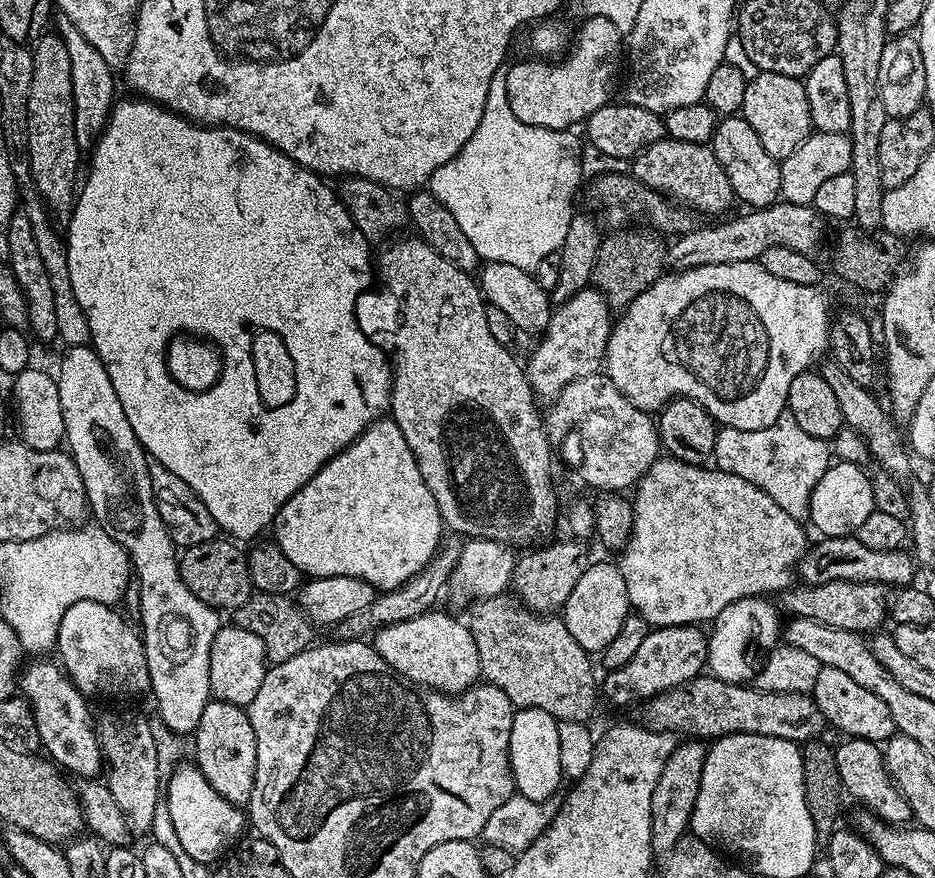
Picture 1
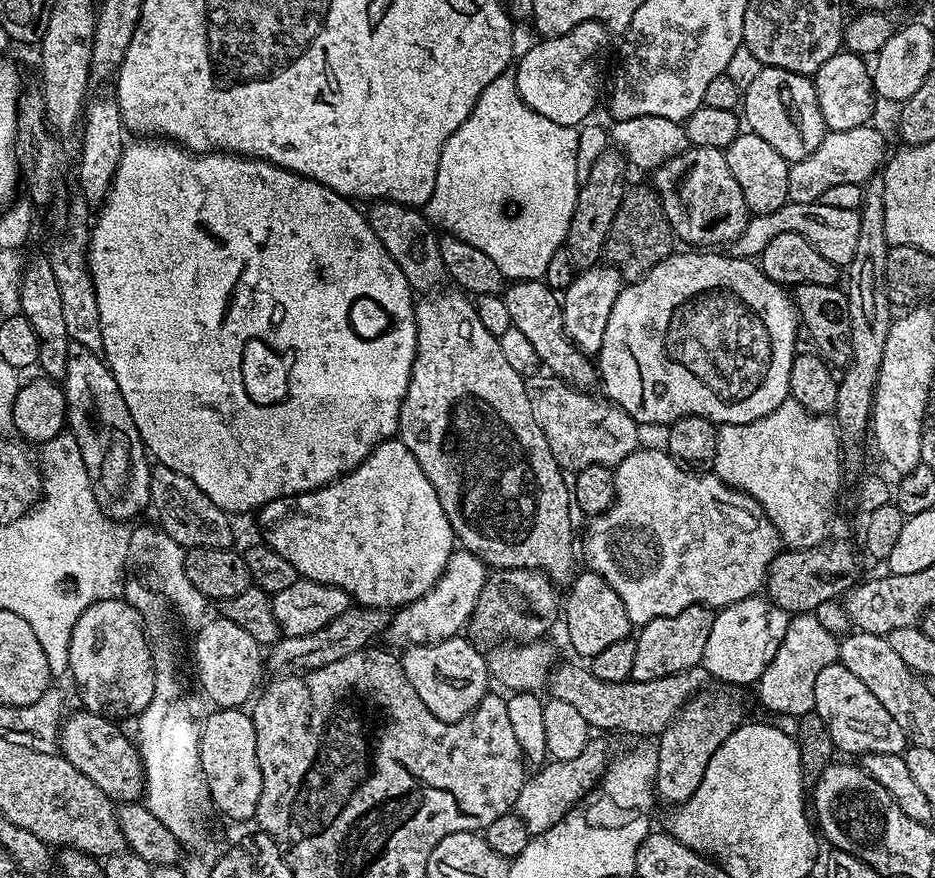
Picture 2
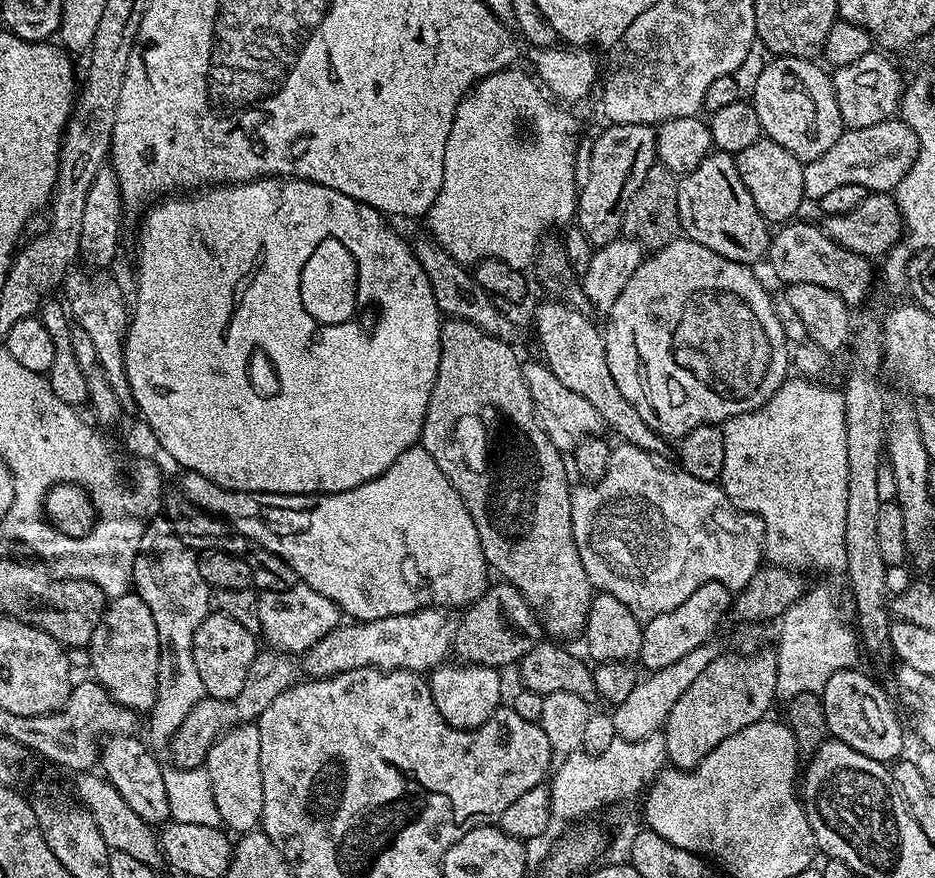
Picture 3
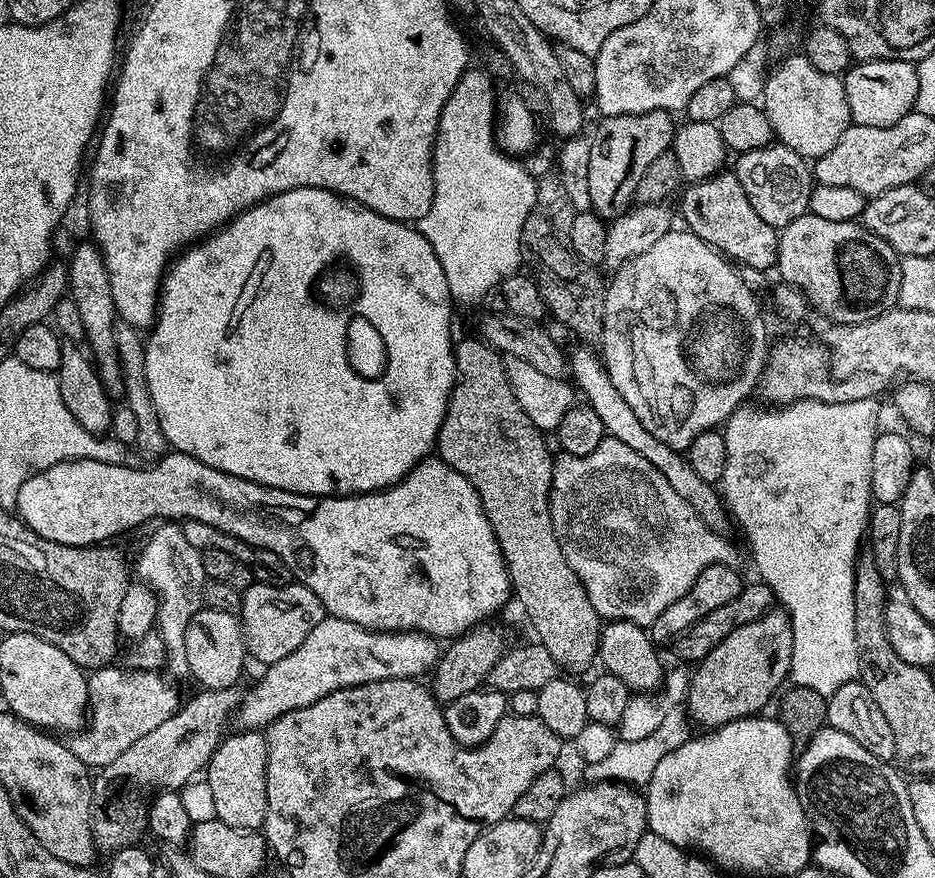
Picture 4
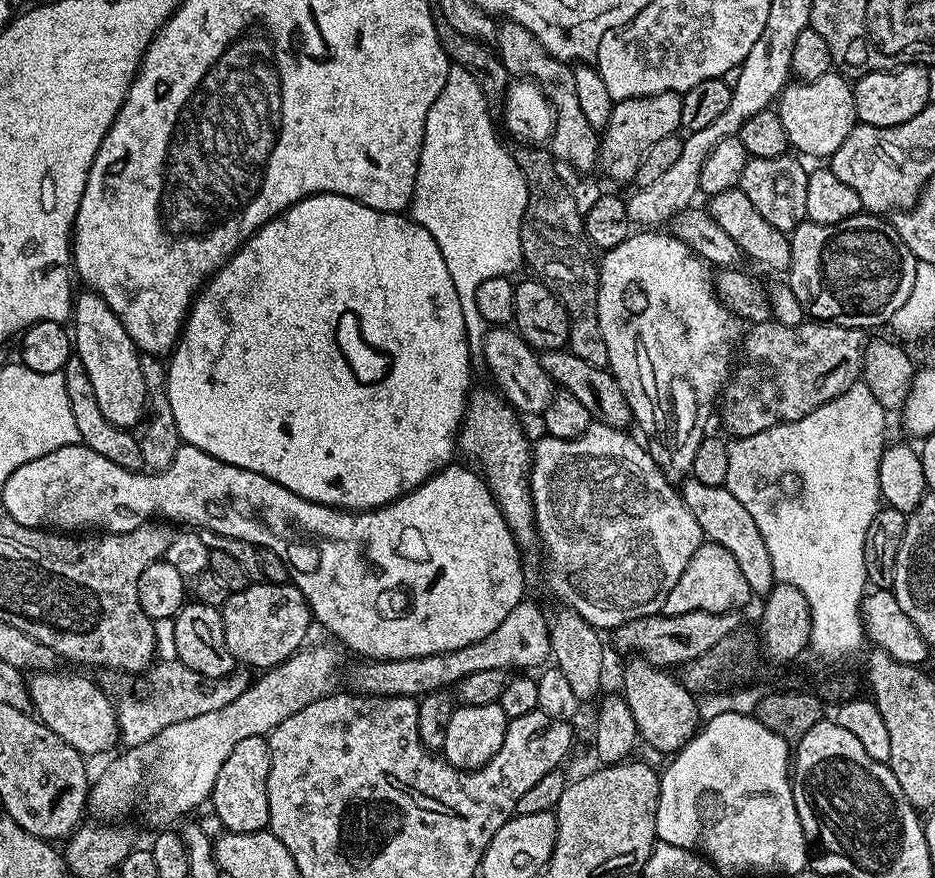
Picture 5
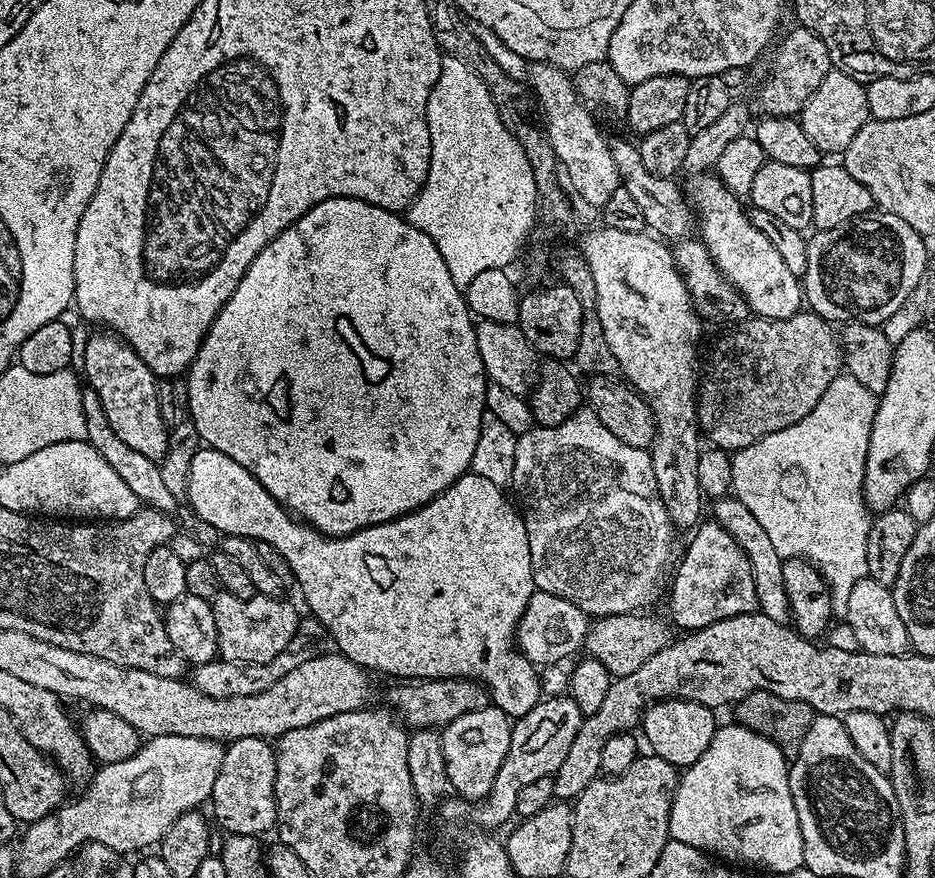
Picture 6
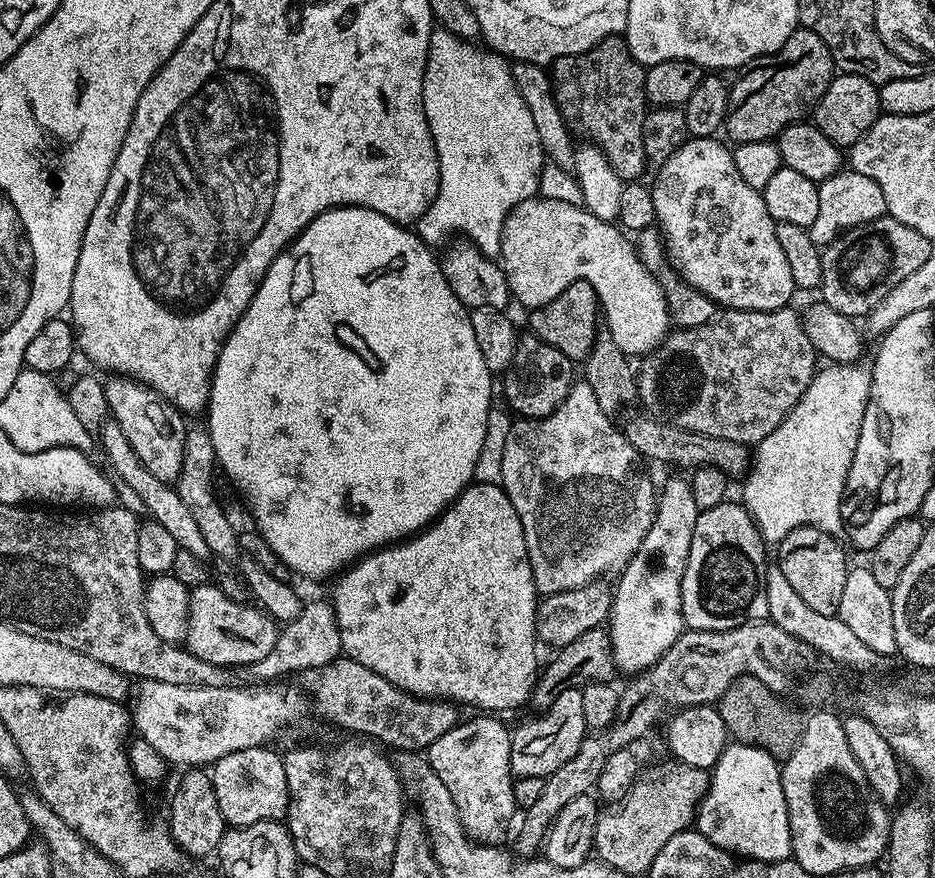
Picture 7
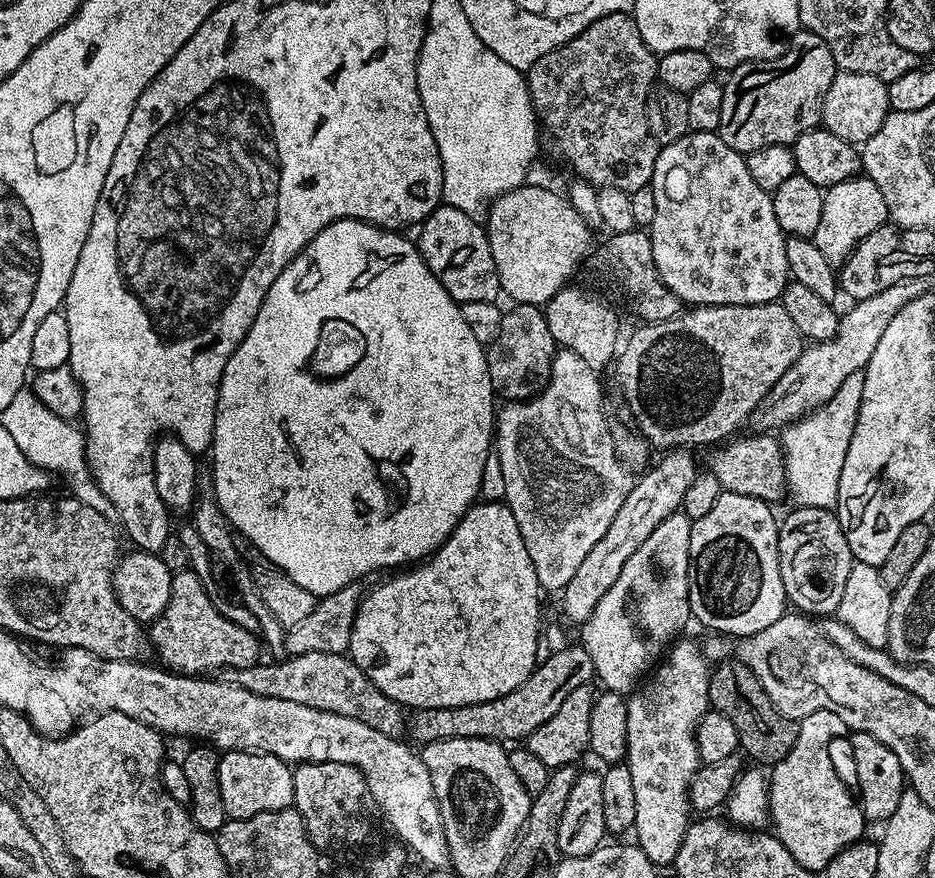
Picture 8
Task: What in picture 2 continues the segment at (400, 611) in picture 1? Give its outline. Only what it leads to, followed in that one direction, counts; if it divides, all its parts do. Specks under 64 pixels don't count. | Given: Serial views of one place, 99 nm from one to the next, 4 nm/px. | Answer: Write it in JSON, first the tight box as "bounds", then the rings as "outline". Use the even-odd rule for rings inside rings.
{"bounds":[266,606,389,676],"outline":[[[350,606],[334,622],[326,622],[322,630],[314,630],[314,634],[301,636],[284,636],[271,645],[266,656],[266,668],[276,676],[294,676],[310,670],[318,670],[322,666],[330,666],[330,662],[338,662],[338,658],[346,658],[346,654],[354,654],[358,650],[369,647],[388,631],[389,613],[383,608],[365,608]]]}

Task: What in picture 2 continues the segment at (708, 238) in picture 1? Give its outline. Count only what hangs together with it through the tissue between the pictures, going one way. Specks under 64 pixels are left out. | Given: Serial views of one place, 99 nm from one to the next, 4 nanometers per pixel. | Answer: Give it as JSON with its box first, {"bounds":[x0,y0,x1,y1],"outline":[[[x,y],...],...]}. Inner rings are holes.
{"bounds":[730,202,860,266],"outline":[[[791,202],[783,204],[778,210],[761,216],[753,215],[749,219],[746,230],[742,230],[735,240],[731,241],[730,252],[741,258],[758,258],[767,244],[778,234],[802,234],[826,262],[834,262],[838,266],[846,266],[854,258],[854,246],[858,246],[858,230],[860,214],[855,208],[842,210],[838,206],[826,206],[822,203]]]}

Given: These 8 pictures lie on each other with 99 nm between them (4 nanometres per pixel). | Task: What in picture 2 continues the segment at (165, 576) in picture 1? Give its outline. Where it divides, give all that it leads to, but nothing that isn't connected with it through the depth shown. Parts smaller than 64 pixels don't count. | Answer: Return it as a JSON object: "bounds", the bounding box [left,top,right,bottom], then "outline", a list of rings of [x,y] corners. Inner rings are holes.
{"bounds":[62,352,153,521],"outline":[[[100,352],[73,354],[66,364],[62,387],[67,427],[78,442],[78,450],[82,450],[98,506],[111,520],[135,521],[135,516],[150,504],[153,465],[103,355]]]}

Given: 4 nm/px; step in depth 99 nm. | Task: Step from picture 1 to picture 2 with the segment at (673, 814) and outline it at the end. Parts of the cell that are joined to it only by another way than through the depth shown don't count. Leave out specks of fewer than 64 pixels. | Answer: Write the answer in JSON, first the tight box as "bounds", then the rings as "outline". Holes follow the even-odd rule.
{"bounds":[656,686,745,802],"outline":[[[715,686],[698,693],[680,711],[679,717],[658,737],[658,774],[656,775],[656,794],[661,801],[683,802],[702,786],[706,766],[714,758],[714,750],[734,734],[734,730],[745,723],[744,696],[739,687]]]}

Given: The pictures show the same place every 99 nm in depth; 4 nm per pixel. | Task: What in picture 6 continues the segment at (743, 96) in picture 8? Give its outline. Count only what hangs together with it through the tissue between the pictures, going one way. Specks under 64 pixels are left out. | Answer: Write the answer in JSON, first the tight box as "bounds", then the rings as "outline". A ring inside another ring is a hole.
{"bounds":[756,26,833,116],"outline":[[[799,26],[780,44],[776,57],[772,60],[772,73],[764,80],[756,100],[760,103],[764,116],[796,116],[804,103],[822,86],[822,78],[833,71],[832,59],[816,32]]]}

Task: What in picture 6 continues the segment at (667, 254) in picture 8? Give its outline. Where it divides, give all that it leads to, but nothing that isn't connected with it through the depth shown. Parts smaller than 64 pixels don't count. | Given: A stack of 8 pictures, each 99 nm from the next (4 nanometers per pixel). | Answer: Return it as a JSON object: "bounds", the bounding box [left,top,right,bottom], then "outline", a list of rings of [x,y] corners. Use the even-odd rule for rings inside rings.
{"bounds":[686,174,804,320],"outline":[[[692,174],[687,178],[689,180],[688,188],[686,184],[686,199],[692,206],[698,232],[700,228],[698,239],[706,246],[710,258],[714,258],[721,274],[740,291],[742,298],[746,298],[749,309],[757,317],[767,320],[790,318],[801,311],[804,304],[801,279],[790,273],[774,244],[753,226],[749,209],[747,207],[744,209],[740,205],[743,204],[741,197],[735,196],[715,174]]]}

